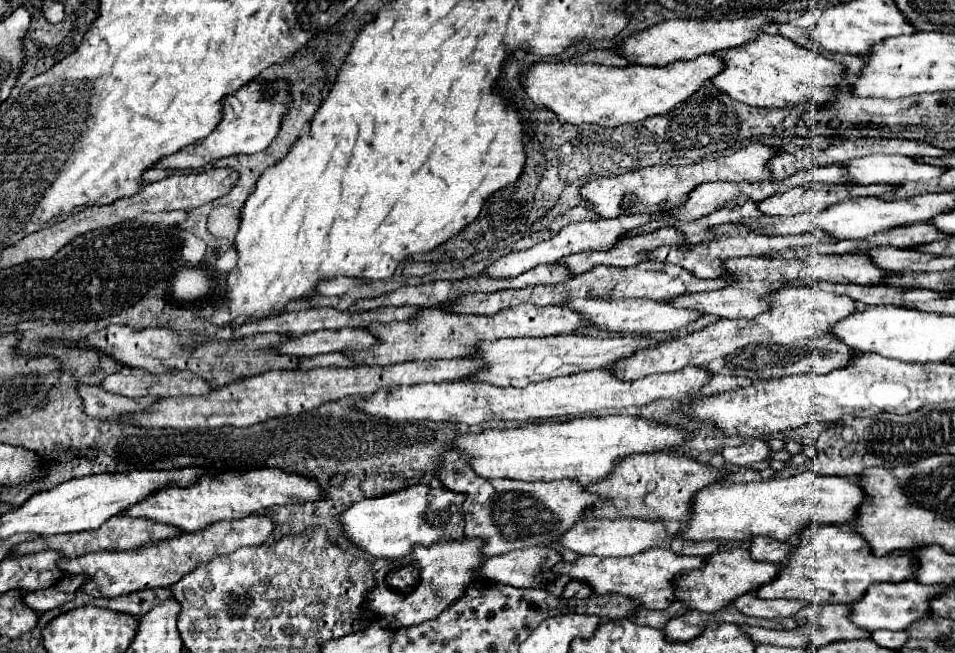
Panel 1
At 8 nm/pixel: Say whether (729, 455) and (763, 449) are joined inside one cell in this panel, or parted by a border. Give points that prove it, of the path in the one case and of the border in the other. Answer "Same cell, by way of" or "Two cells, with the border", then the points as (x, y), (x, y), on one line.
Same cell, by way of (741, 460)

